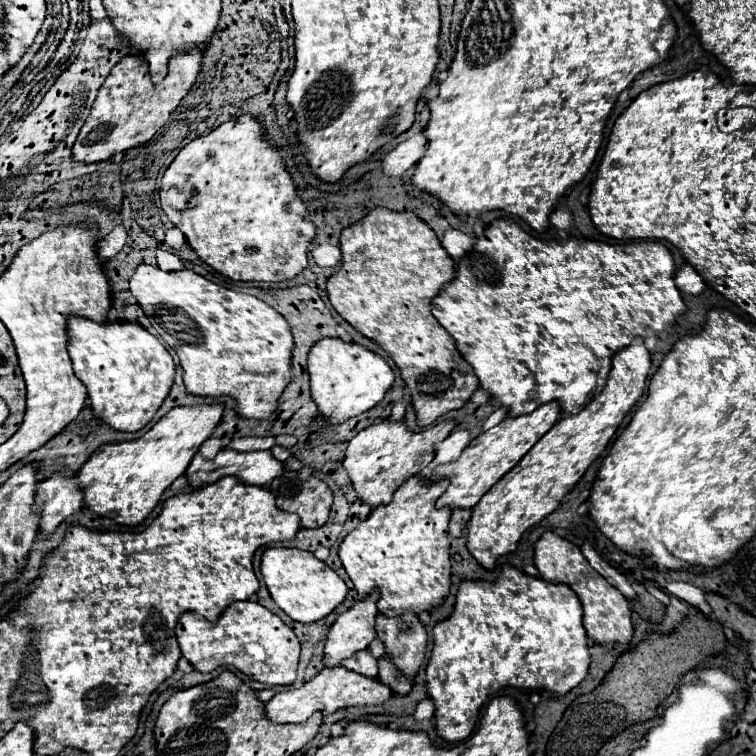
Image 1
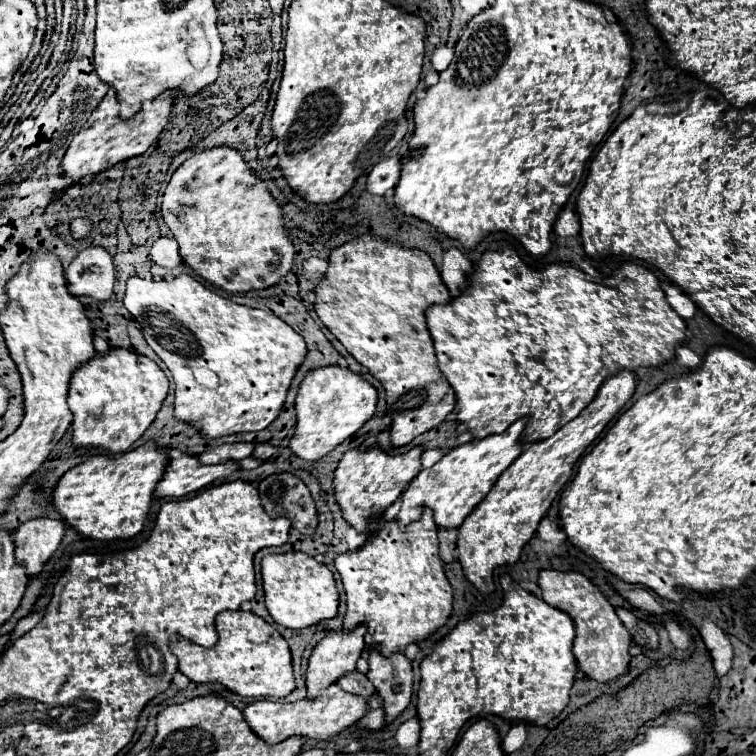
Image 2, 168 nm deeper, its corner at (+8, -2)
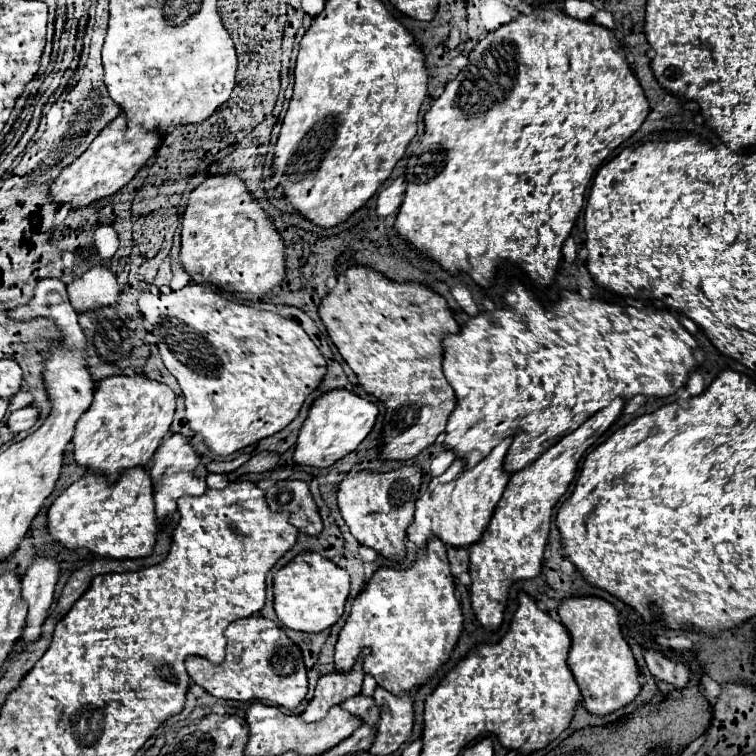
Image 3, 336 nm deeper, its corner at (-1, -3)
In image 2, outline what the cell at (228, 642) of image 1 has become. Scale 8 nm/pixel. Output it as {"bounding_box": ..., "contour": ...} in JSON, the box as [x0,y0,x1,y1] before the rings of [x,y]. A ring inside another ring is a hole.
{"bounding_box":[171,610,295,698],"contour":[[[225,610],[217,616],[217,634],[219,640],[211,648],[197,646],[195,642],[189,642],[187,638],[173,638],[171,652],[179,658],[179,670],[193,682],[219,682],[225,688],[237,692],[239,696],[273,696],[273,698],[285,698],[295,688],[293,678],[293,666],[291,666],[291,650],[285,642],[285,638],[261,616],[253,612],[243,610]]]}

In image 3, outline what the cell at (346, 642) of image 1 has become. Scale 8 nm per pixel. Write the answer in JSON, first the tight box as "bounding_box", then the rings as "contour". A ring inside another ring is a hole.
{"bounding_box":[302,661,362,723],"contour":[[[358,661],[350,673],[338,673],[332,671],[324,677],[320,677],[314,697],[308,703],[306,711],[302,713],[302,721],[306,723],[314,723],[318,719],[324,719],[328,709],[334,705],[340,705],[342,701],[346,701],[348,697],[354,697],[360,693],[362,689],[362,661]]]}

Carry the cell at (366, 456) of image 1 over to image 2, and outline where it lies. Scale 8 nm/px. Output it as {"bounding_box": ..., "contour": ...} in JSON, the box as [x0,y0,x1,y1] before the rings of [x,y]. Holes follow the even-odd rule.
{"bounding_box":[335,446,423,532],"contour":[[[379,446],[349,448],[335,470],[335,498],[341,506],[343,518],[357,530],[369,532],[369,518],[385,512],[407,488],[407,484],[421,472],[423,446],[415,446],[405,454],[389,454]]]}

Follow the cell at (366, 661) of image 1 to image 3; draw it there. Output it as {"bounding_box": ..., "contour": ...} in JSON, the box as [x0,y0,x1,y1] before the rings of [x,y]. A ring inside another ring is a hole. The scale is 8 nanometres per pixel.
{"bounding_box":[342,695,380,725],"contour":[[[356,695],[352,699],[346,699],[342,705],[342,709],[346,709],[348,713],[356,715],[362,719],[362,723],[366,725],[376,725],[378,717],[380,717],[380,711],[378,711],[378,705],[374,703],[372,697],[364,697],[364,695]]]}

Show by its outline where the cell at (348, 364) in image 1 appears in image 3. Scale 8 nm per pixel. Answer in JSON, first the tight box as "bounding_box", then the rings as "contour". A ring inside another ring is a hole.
{"bounding_box":[294,389,378,467],"contour":[[[340,389],[330,391],[314,401],[314,405],[308,411],[308,417],[300,429],[296,447],[294,447],[294,461],[298,465],[310,465],[310,467],[330,467],[348,453],[352,453],[370,433],[374,421],[378,415],[378,407],[352,391]]]}

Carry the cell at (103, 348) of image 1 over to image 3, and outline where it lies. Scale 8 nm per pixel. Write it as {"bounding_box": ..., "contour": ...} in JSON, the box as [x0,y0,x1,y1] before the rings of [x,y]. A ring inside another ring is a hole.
{"bounding_box":[74,375,176,483],"contour":[[[144,375],[108,377],[98,383],[94,401],[74,431],[74,459],[90,473],[100,473],[114,483],[126,469],[144,467],[170,431],[176,395],[164,383]]]}

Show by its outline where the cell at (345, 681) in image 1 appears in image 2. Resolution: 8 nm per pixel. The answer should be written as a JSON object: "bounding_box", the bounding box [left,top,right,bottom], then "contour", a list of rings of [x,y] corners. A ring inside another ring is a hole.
{"bounding_box":[243,684,369,744],"contour":[[[333,684],[321,690],[317,698],[303,698],[297,702],[271,702],[271,700],[251,702],[243,710],[243,716],[251,726],[251,730],[259,734],[267,744],[279,744],[295,734],[315,740],[329,740],[331,736],[339,734],[347,726],[361,720],[365,716],[365,710],[369,710],[365,698],[357,698],[357,694],[345,694],[345,690],[341,690],[339,684]]]}

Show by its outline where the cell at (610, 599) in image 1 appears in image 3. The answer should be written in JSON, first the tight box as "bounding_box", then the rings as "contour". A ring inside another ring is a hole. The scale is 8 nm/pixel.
{"bounding_box":[558,597,640,717],"contour":[[[570,597],[562,601],[558,615],[570,633],[572,643],[568,651],[568,667],[580,687],[582,703],[588,713],[606,717],[632,703],[640,691],[638,665],[622,637],[614,605],[600,597]]]}

